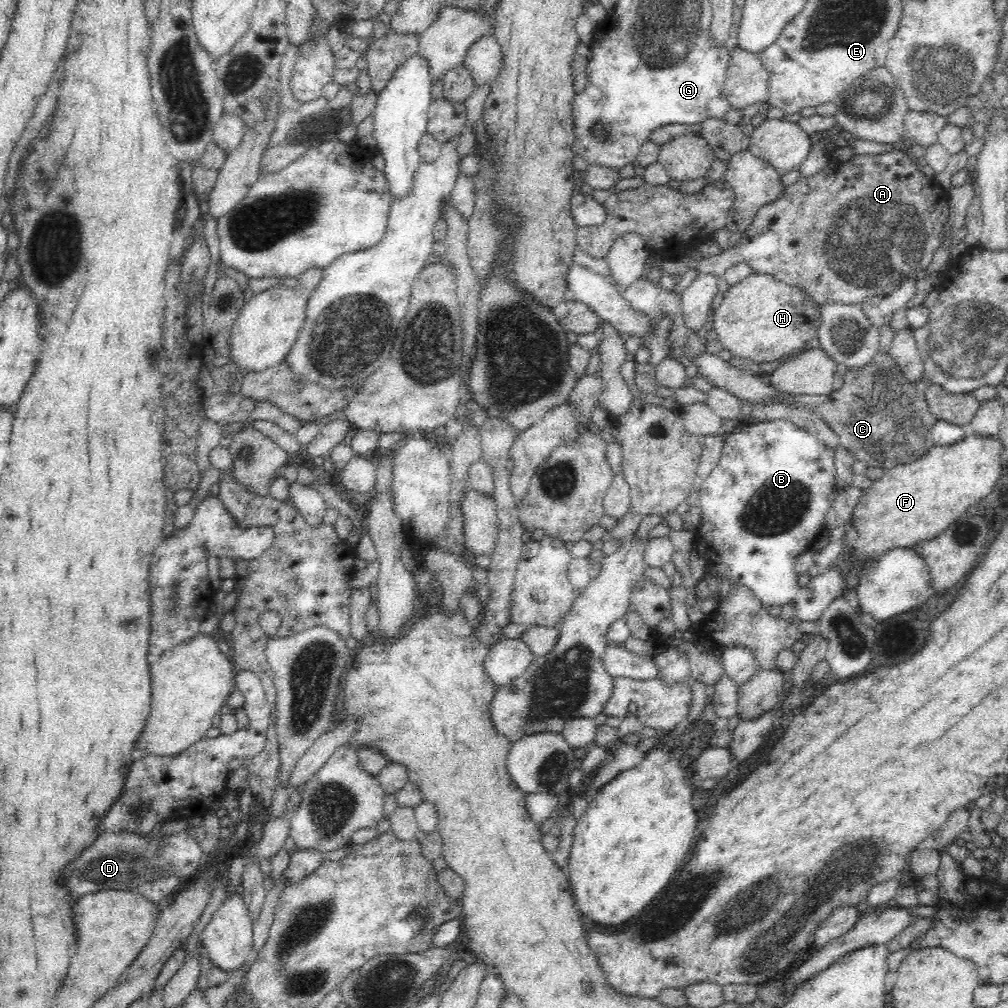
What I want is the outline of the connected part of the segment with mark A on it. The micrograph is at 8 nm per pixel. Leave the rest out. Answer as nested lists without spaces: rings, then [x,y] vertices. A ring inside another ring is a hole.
[[[894,150],[886,151],[876,156],[860,156],[854,154],[847,162],[840,164],[830,164],[826,166],[821,172],[814,175],[807,175],[805,173],[798,181],[790,186],[787,186],[780,192],[780,196],[774,202],[768,202],[764,206],[760,206],[756,210],[756,216],[752,218],[752,222],[746,226],[746,230],[742,232],[740,242],[736,245],[724,249],[720,254],[714,256],[702,257],[701,259],[692,259],[688,254],[681,255],[676,260],[662,261],[663,272],[668,274],[684,274],[689,269],[694,268],[697,272],[705,272],[706,274],[715,274],[722,277],[726,270],[730,269],[735,264],[748,264],[752,267],[754,273],[769,274],[774,278],[784,282],[784,284],[801,288],[812,300],[820,305],[825,302],[838,302],[841,304],[856,304],[862,305],[863,302],[871,296],[888,294],[891,290],[898,288],[901,282],[916,279],[918,271],[925,270],[926,266],[930,264],[934,250],[940,246],[942,242],[942,228],[948,220],[950,214],[948,208],[949,192],[943,189],[934,177],[925,176],[917,167],[917,164],[906,153]]]

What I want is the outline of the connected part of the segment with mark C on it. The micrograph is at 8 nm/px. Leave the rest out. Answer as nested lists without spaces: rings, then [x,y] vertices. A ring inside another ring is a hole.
[[[879,349],[876,356],[870,362],[866,362],[864,366],[849,368],[844,374],[842,386],[838,390],[820,396],[814,394],[789,395],[788,393],[782,393],[782,396],[779,396],[780,392],[775,389],[772,400],[815,414],[816,417],[826,422],[830,430],[838,437],[839,446],[850,451],[855,459],[864,461],[867,466],[882,467],[885,470],[900,464],[914,462],[931,447],[930,431],[933,423],[937,421],[937,418],[930,412],[925,399],[926,389],[931,384],[932,382],[929,382],[923,374],[918,382],[907,380],[905,374],[901,374],[901,369],[892,355]]]

